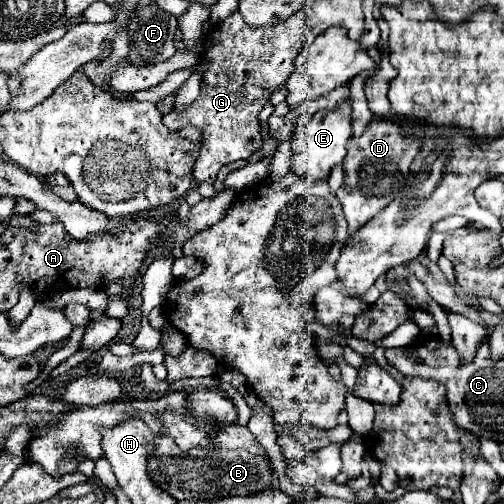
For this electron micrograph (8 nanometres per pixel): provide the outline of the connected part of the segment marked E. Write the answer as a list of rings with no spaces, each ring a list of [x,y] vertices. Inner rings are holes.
[[[350,100],[340,104],[338,108],[320,110],[314,114],[314,118],[306,126],[294,126],[296,138],[292,140],[292,158],[290,158],[290,172],[306,182],[318,182],[326,180],[334,166],[342,164],[346,156],[346,142],[352,136],[352,124],[350,124],[352,106]]]

